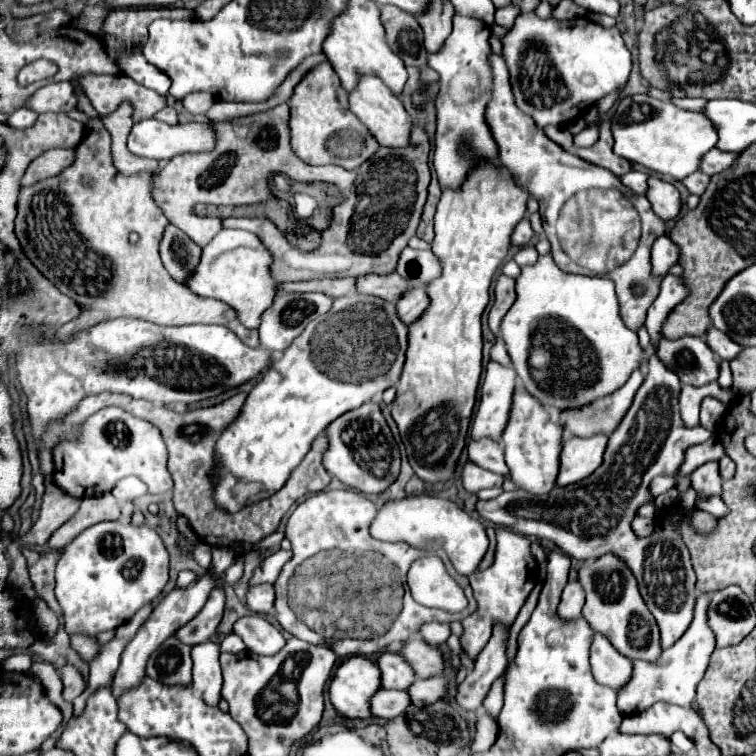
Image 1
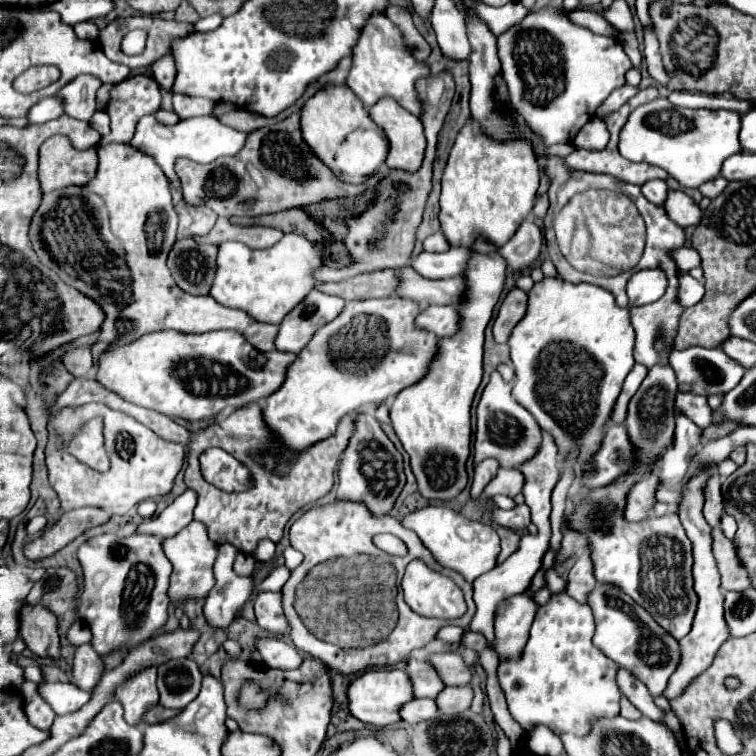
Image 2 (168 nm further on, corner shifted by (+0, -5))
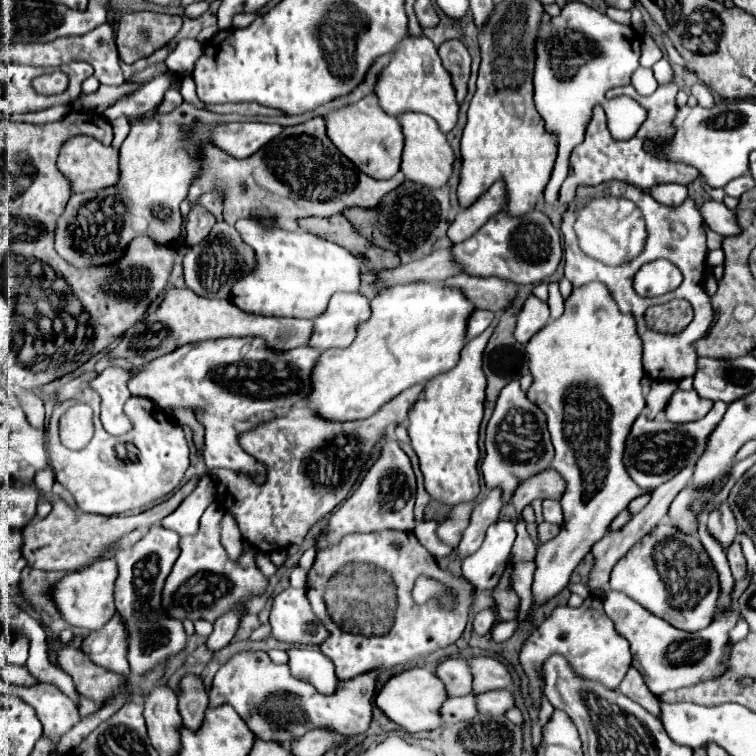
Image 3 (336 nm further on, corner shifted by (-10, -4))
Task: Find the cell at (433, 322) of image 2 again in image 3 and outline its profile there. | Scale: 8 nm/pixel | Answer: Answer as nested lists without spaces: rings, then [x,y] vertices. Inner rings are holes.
[[[474,310],[466,324],[466,340],[472,340],[478,334],[482,334],[488,328],[488,324],[492,322],[492,318],[494,314],[490,310]]]

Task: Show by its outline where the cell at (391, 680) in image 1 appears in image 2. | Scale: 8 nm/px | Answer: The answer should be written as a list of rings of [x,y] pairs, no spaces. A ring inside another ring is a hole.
[[[410,659],[408,665],[406,665],[406,673],[410,673],[416,697],[436,699],[436,695],[446,687],[442,683],[438,671],[428,661],[414,661],[414,659]]]

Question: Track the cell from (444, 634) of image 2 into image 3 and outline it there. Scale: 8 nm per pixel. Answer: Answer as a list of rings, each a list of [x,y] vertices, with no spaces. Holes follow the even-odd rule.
[[[488,608],[488,610],[478,612],[478,614],[474,616],[474,620],[472,620],[472,630],[474,630],[476,634],[488,634],[494,622],[496,622],[496,612],[494,612],[494,608]]]

